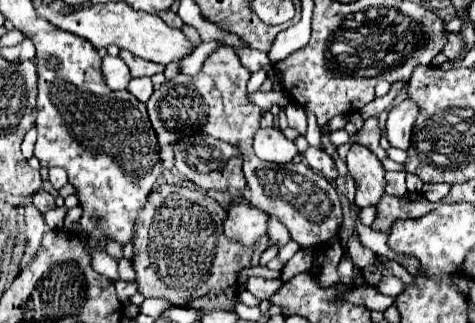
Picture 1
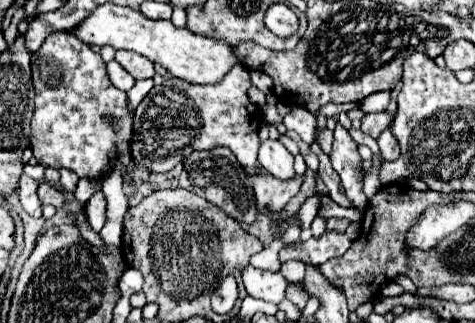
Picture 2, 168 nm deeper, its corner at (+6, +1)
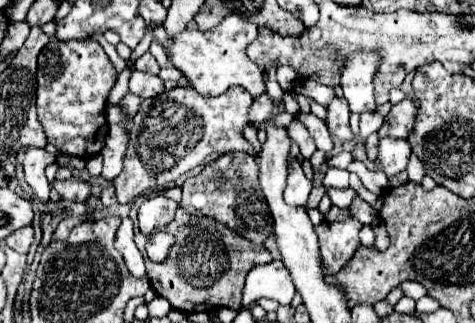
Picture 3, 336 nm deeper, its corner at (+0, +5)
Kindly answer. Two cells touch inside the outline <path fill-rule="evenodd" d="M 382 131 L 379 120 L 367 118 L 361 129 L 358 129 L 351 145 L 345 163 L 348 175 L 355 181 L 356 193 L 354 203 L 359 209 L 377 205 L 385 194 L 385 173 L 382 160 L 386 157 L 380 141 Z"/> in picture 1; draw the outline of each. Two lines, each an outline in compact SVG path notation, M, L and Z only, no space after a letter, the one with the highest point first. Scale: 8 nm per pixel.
M370 117L364 121L361 129L358 129L353 140L361 144L361 146L369 148L373 154L377 155L377 159L382 161L386 157L385 150L381 144L379 144L379 140L381 140L382 134L383 133L379 127L379 120L377 117Z
M351 140L345 163L348 175L355 181L356 193L354 203L359 209L377 205L385 194L385 173L382 162L369 148Z

